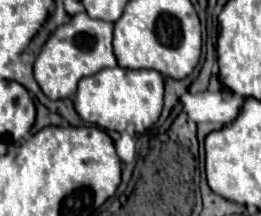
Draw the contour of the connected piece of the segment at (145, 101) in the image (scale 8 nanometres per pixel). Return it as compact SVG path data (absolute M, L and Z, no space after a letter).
M104 68L94 76L82 78L78 82L78 92L74 96L74 108L78 116L102 130L124 132L128 124L134 124L136 134L146 132L162 112L164 78L156 70L126 70L126 68Z

